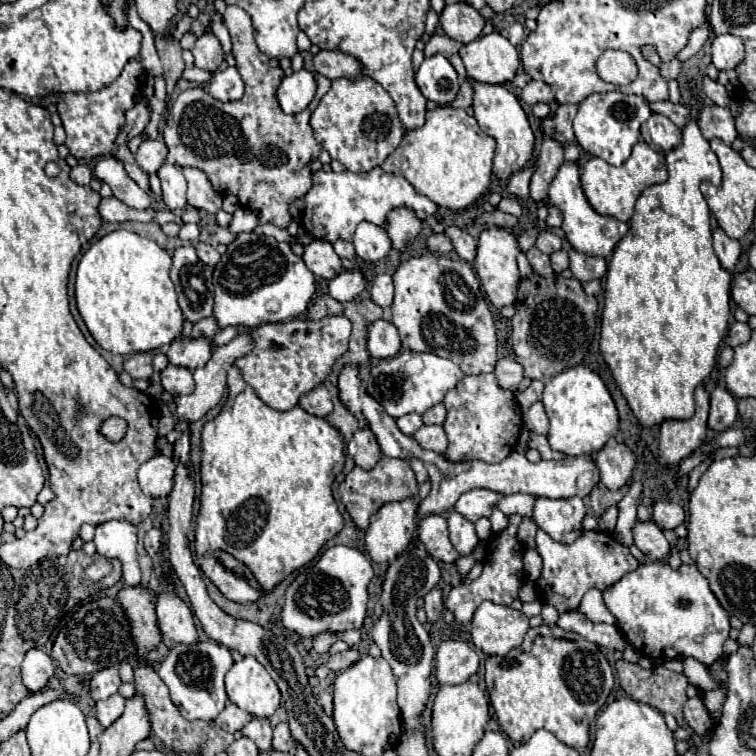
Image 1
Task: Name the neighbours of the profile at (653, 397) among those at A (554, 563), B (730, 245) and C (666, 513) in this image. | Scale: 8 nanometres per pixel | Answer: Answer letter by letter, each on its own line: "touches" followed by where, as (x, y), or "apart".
A: apart
B: touches (717, 256)
C: apart

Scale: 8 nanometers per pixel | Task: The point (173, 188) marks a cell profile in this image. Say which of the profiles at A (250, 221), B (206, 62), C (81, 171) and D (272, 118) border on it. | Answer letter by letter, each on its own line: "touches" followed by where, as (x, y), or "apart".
A: apart
B: apart
C: apart
D: touches (173, 164)

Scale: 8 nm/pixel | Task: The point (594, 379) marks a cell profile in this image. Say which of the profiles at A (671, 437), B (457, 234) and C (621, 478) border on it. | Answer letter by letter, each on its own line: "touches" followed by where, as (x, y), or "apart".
A: apart
B: apart
C: touches (598, 451)

